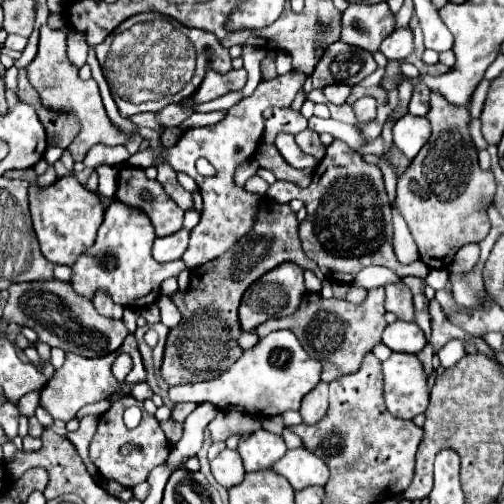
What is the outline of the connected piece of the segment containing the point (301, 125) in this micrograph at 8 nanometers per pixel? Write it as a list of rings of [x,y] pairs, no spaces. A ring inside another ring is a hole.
[[[266,109],[264,111],[266,119],[266,131],[264,131],[264,141],[274,141],[278,133],[300,133],[306,129],[308,121],[302,117],[302,113],[292,111],[292,109]]]

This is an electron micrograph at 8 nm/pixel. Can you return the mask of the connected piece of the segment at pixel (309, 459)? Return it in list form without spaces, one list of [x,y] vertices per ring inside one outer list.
[[[304,447],[288,451],[280,461],[274,463],[272,469],[278,475],[286,477],[296,491],[306,489],[310,485],[326,485],[326,481],[328,481],[326,463],[322,459],[314,457]]]

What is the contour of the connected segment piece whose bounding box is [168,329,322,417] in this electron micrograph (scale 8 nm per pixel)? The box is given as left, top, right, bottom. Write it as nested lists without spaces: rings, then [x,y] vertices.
[[[274,331],[262,337],[252,349],[220,377],[204,383],[178,385],[170,387],[168,393],[175,404],[181,402],[214,403],[218,409],[238,409],[254,417],[272,417],[288,409],[300,409],[300,401],[310,393],[322,375],[322,365],[308,357],[300,341],[292,331]]]

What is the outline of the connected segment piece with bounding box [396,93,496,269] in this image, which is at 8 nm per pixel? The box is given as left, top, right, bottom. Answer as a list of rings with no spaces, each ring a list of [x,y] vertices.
[[[438,93],[430,95],[430,111],[428,121],[432,123],[432,137],[422,147],[422,151],[412,159],[410,169],[404,171],[404,175],[398,177],[398,193],[396,193],[396,207],[404,221],[408,223],[408,229],[420,249],[420,259],[426,261],[430,269],[446,269],[450,261],[454,259],[454,253],[470,243],[470,241],[482,241],[488,235],[490,221],[488,215],[482,211],[482,199],[488,199],[496,193],[496,181],[492,175],[482,171],[478,167],[478,155],[476,147],[468,133],[468,121],[470,113],[466,107],[450,105],[444,97],[438,97]]]

